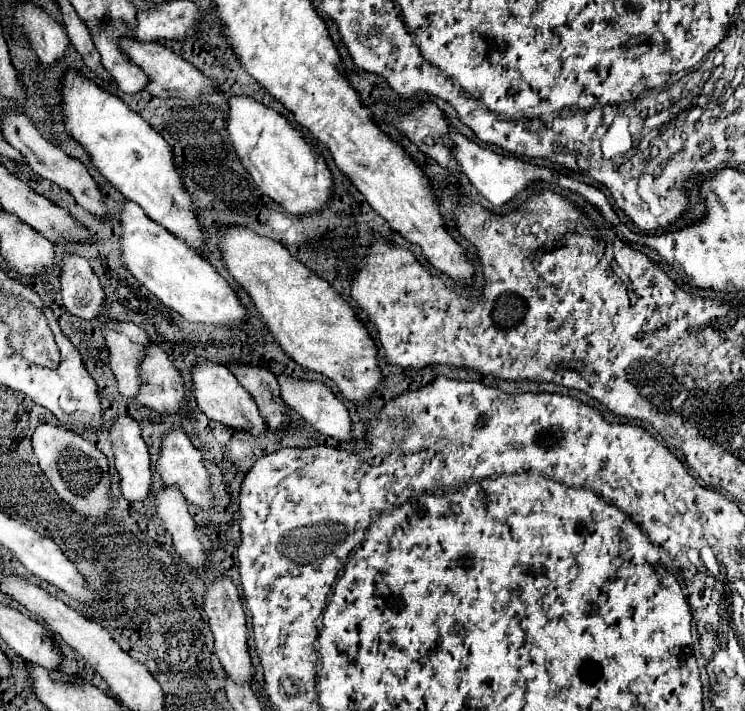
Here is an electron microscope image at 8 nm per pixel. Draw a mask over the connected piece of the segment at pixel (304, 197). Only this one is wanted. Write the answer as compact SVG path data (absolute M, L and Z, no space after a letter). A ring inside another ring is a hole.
M232 96L224 118L232 148L260 190L278 202L288 214L308 214L328 204L332 194L332 174L320 150L310 138L288 124L288 120L272 108L248 96Z

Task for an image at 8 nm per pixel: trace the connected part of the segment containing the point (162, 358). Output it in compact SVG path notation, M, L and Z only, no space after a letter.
M154 342L144 348L140 368L140 390L134 400L156 412L180 412L186 408L184 380L168 360L168 354Z

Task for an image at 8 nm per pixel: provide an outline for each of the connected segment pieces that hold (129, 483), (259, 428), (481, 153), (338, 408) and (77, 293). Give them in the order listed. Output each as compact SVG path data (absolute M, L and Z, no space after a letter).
M116 416L110 428L114 466L120 474L120 492L126 500L144 500L152 484L150 454L140 436L140 426L128 416Z
M196 358L192 370L190 370L190 376L192 376L192 384L190 384L190 390L192 390L192 396L196 398L196 404L198 408L210 418L210 420L218 420L230 428L242 428L242 430L248 430L254 434L254 436L260 436L264 430L266 430L266 422L264 418L258 414L258 406L256 402L252 400L252 396L240 386L240 382L232 376L232 372L222 366L222 364L216 364L208 358Z
M446 118L446 122L448 122L450 140L454 142L454 146L452 146L454 160L458 162L458 166L466 174L466 178L478 188L478 192L484 198L488 198L494 206L502 206L502 204L510 202L516 194L520 194L524 188L528 188L534 180L542 180L542 182L552 182L554 180L554 170L544 168L544 166L536 166L536 164L528 164L528 162L520 162L514 156L502 156L502 154L496 154L488 148L482 148L476 142L468 140L464 134L460 134L450 124L448 118Z
M284 374L276 376L278 386L280 386L280 394L282 400L294 410L298 412L308 424L312 424L318 432L332 436L336 440L350 440L350 416L346 406L336 398L336 394L324 384L324 382L312 382L312 380L298 380L298 378L290 378Z
M62 254L60 260L60 288L64 308L84 320L94 320L102 312L104 292L98 276L90 268L88 260L76 254Z

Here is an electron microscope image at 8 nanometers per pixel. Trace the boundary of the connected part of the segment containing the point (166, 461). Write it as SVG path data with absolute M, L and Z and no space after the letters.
M176 426L172 430L168 430L168 434L162 436L162 444L160 444L160 458L156 462L156 472L160 474L160 478L164 480L166 486L176 484L184 498L188 498L188 502L200 506L200 508L212 508L212 494L210 494L210 482L208 482L208 472L202 464L202 454L192 446L190 438L186 436L184 428Z

